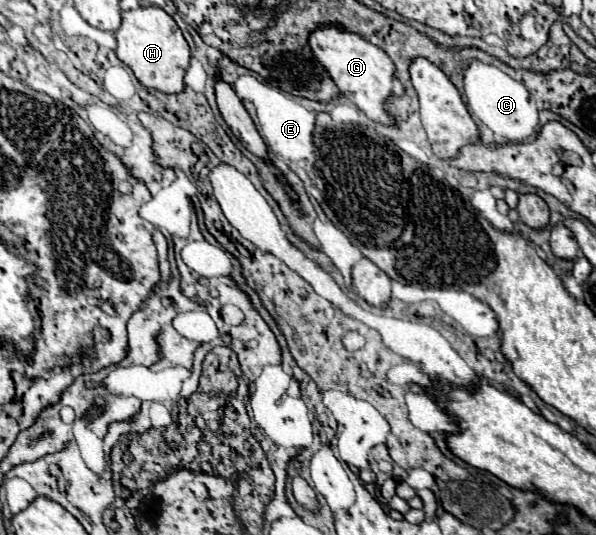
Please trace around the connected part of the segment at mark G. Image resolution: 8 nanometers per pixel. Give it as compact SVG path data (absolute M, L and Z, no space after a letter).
M320 24L320 28L308 34L308 46L314 58L326 68L338 90L348 100L352 100L370 120L390 124L390 116L384 112L384 100L390 94L394 94L392 90L394 64L382 48L364 40L360 34L338 28L336 24Z

